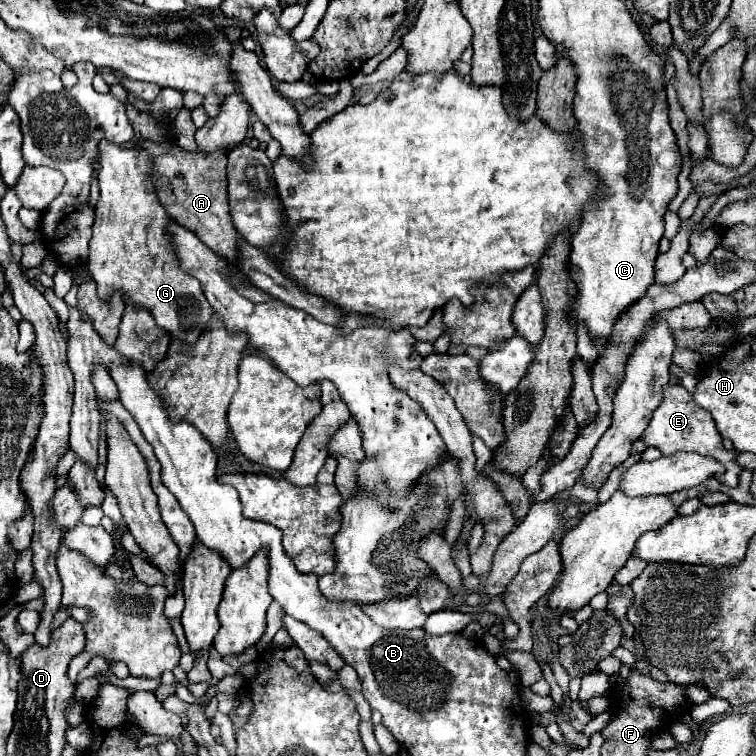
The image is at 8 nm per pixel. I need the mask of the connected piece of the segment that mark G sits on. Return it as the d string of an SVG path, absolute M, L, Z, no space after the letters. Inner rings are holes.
M107 140L99 142L101 170L99 170L97 180L99 180L101 198L95 206L97 218L95 218L95 224L93 224L93 238L89 242L87 270L97 284L99 298L109 302L111 296L115 292L119 292L121 298L125 302L129 302L131 306L149 310L153 314L155 322L171 338L187 342L187 344L195 344L199 340L199 334L203 334L207 322L211 320L213 308L207 302L199 282L179 268L173 244L169 242L167 230L165 230L167 220L171 220L171 216L161 206L161 202L155 194L155 186L153 186L153 178L151 178L151 158L153 156L147 154L145 150L137 150L137 148L121 150L117 144L109 144Z

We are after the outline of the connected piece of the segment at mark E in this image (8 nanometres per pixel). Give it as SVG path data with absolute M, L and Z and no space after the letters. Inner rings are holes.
M665 386L663 388L663 402L661 406L655 410L653 420L649 422L649 426L643 432L641 438L645 444L659 448L663 454L675 454L675 452L683 452L683 450L693 450L705 456L711 456L719 462L723 462L723 466L727 468L725 474L715 476L721 484L725 486L737 486L739 484L739 472L743 470L737 462L735 462L735 452L725 450L723 448L723 438L715 428L715 422L711 418L709 412L705 412L703 408L695 406L695 400L691 398L691 394L681 386Z

